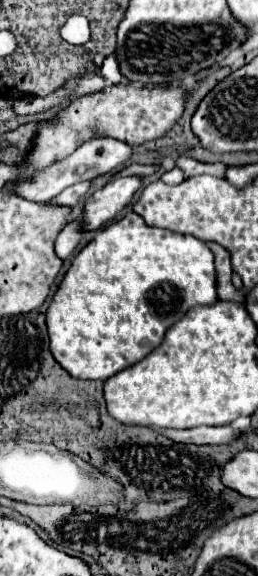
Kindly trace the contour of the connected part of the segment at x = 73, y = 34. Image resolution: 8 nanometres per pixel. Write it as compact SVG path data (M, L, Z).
M71 16L65 26L61 28L61 36L63 40L71 42L71 44L85 44L91 38L91 28L85 16Z

